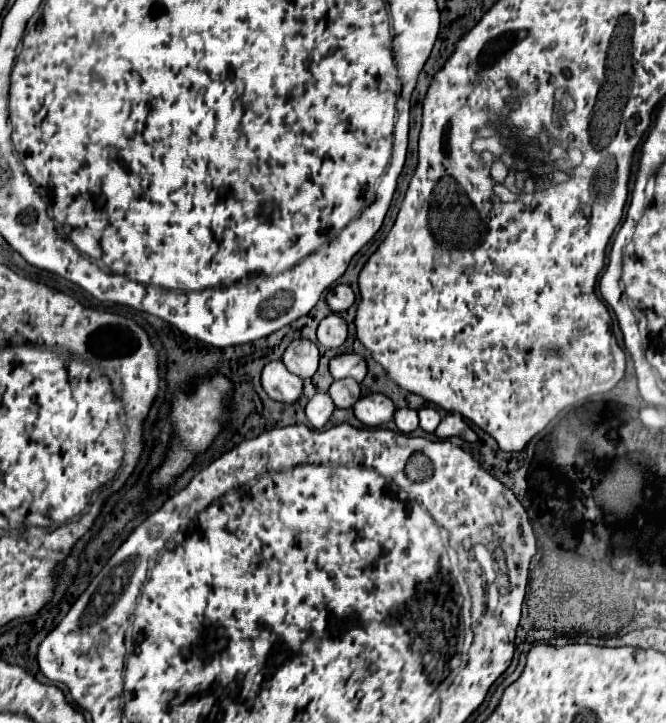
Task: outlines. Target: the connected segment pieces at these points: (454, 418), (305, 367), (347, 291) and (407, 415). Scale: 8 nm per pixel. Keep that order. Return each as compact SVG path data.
M454 413L446 415L440 421L440 425L438 425L438 429L434 433L440 439L448 439L448 437L460 437L464 441L476 441L478 439L476 433L470 429L470 425L464 421L464 417L462 415L454 415Z
M296 339L286 347L282 361L290 373L302 379L310 379L318 371L320 351L312 341Z
M336 285L328 291L326 303L334 313L342 313L354 303L354 291L348 285Z
M398 409L394 413L394 421L396 421L396 427L402 431L402 433L412 433L416 427L418 427L418 411L414 409Z

